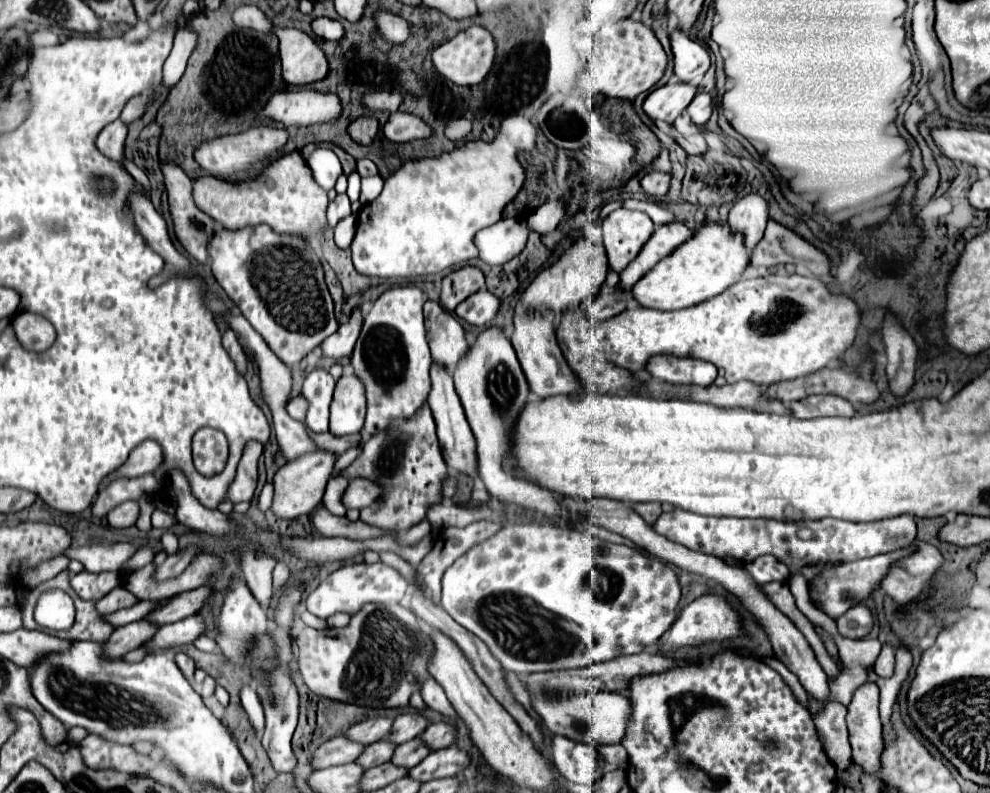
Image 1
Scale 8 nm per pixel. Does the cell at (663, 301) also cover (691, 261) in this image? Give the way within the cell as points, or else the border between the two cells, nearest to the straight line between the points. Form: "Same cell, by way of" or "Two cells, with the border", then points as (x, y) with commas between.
Same cell, by way of (666, 289), (684, 275)

